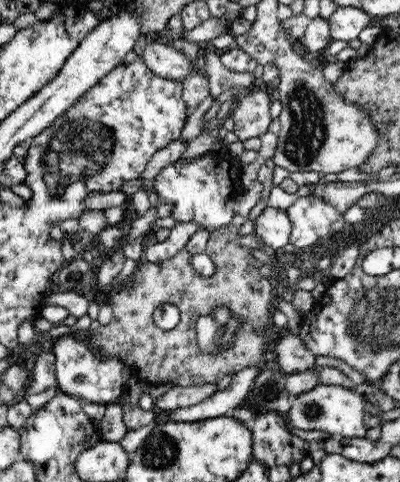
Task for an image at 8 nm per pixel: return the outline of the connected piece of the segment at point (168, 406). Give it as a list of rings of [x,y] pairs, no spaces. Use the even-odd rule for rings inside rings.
[[[216,383],[200,386],[181,387],[174,385],[170,390],[154,401],[154,409],[159,411],[173,411],[179,408],[188,408],[202,402],[216,392]]]

